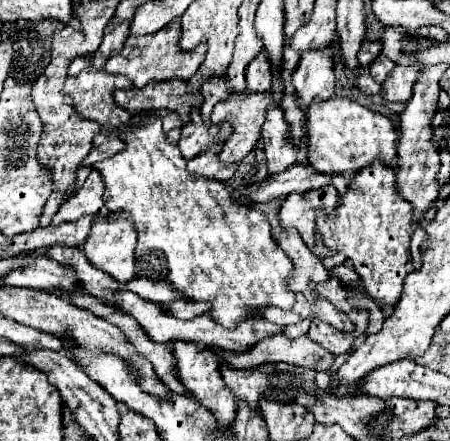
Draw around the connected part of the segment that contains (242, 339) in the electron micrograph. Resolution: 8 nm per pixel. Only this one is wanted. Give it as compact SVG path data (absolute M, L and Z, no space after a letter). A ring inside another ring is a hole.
M121 292L121 296L115 296L119 302L119 308L123 308L125 312L133 314L133 318L143 324L145 332L149 334L151 340L155 342L175 342L175 340L189 340L189 342L205 342L213 348L221 348L227 352L247 352L251 350L257 342L277 336L283 332L281 326L269 322L269 320L243 320L237 324L237 328L225 328L219 322L215 322L209 314L197 316L193 320L179 320L173 316L165 316L161 312L161 308L157 308L157 304L145 304L145 300L141 300L139 296L131 296L129 292Z

